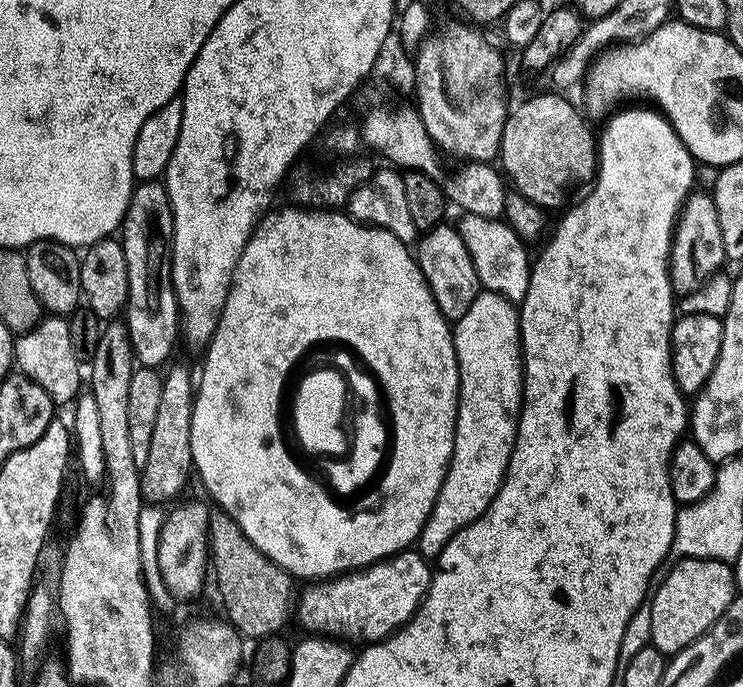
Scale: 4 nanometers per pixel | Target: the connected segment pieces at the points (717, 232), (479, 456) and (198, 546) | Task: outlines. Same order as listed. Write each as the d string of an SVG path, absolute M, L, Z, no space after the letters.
M693 191L685 200L672 234L672 255L668 261L668 276L676 294L698 290L710 277L717 275L726 264L722 246L722 226L718 226L718 210L707 191Z
M482 290L478 294L452 328L460 371L460 399L456 401L456 433L448 473L420 531L418 551L425 558L439 556L458 530L470 526L494 502L512 457L520 407L524 405L519 309L513 301L493 291Z
M202 502L184 504L165 515L158 542L158 566L167 589L178 600L194 597L204 586L210 566L208 526L211 509Z

